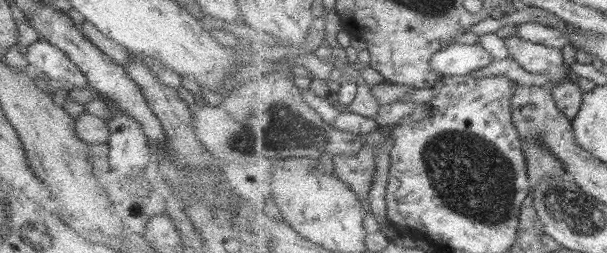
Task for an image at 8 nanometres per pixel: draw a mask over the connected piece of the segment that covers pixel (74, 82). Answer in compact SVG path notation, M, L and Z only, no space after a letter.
M37 40L31 43L23 56L28 63L28 73L39 79L42 85L52 92L56 89L87 88L93 96L97 96L77 66L73 65L62 51L52 47L47 41Z

